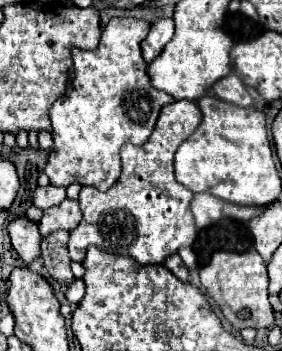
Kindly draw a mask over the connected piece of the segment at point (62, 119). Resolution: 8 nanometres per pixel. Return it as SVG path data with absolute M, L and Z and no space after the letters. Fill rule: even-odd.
M112 18L112 20L108 22L108 26L102 30L102 38L100 38L100 44L98 44L96 50L78 50L78 48L76 48L76 50L72 52L74 66L72 66L72 70L70 70L70 84L68 84L66 96L60 98L58 102L54 102L54 106L50 108L50 120L52 120L52 128L54 128L54 134L52 134L52 136L54 136L54 146L56 146L56 152L48 156L48 164L46 164L46 170L44 170L46 176L50 178L50 184L54 184L54 186L70 186L70 184L78 182L78 184L82 184L82 186L94 186L94 188L98 188L98 190L108 190L108 188L118 180L118 176L120 176L120 172L122 172L120 148L122 148L126 142L136 144L136 146L144 144L144 142L150 138L152 130L154 130L154 124L156 124L158 114L160 114L160 108L162 108L164 104L176 102L176 100L172 100L172 96L168 96L168 94L158 92L156 88L152 88L152 84L150 84L150 80L148 80L148 72L146 72L148 66L146 66L146 62L144 62L144 58L142 58L142 52L140 52L140 42L148 36L148 28L150 28L150 22L146 22L146 20L138 20L138 18Z

